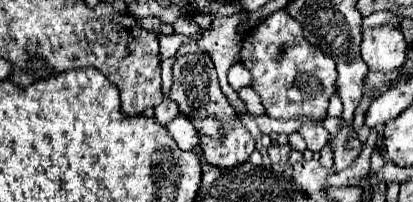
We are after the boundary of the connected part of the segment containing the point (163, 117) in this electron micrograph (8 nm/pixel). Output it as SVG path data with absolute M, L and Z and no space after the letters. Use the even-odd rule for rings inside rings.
M165 98L157 108L155 108L155 120L159 122L159 124L167 124L169 120L173 120L175 116L179 116L179 112L177 112L177 104L173 104L173 100L169 100L169 98Z

